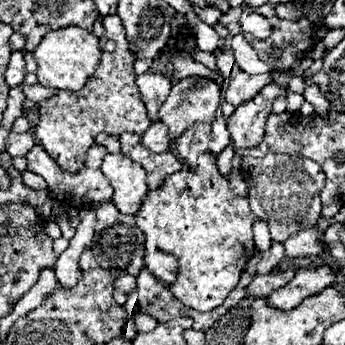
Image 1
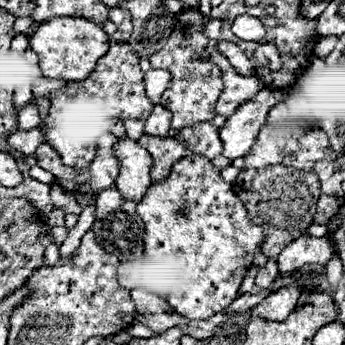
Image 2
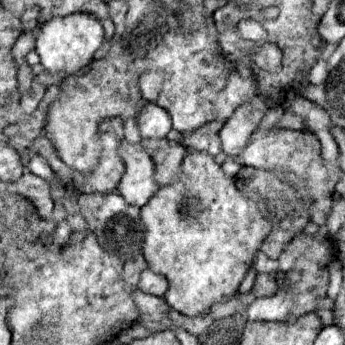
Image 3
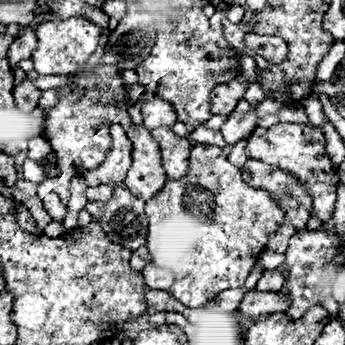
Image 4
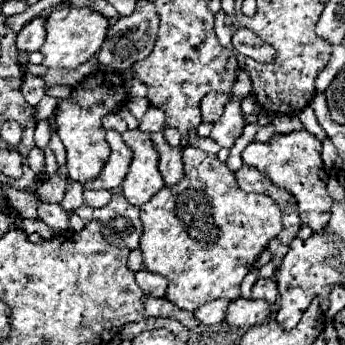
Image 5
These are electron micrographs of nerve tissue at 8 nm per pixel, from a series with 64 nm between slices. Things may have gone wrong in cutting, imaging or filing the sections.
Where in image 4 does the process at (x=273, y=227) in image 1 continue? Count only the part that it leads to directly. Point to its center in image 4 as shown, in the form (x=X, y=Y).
(x=288, y=193)

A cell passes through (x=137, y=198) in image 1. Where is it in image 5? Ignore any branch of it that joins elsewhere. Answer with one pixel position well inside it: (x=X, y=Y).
(x=143, y=181)

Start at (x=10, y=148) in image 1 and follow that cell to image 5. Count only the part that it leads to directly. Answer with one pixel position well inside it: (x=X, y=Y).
(x=47, y=109)

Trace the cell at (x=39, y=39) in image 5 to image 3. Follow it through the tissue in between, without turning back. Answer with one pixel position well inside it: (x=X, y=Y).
(x=26, y=44)

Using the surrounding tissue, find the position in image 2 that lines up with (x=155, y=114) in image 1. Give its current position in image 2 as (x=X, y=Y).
(x=161, y=103)

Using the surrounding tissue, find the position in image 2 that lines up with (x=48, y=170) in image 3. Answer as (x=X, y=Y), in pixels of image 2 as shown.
(x=49, y=174)

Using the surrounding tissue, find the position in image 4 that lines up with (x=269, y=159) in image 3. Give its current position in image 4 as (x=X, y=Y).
(x=274, y=153)

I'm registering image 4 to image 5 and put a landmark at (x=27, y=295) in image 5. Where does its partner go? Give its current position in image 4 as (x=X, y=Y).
(x=32, y=289)

